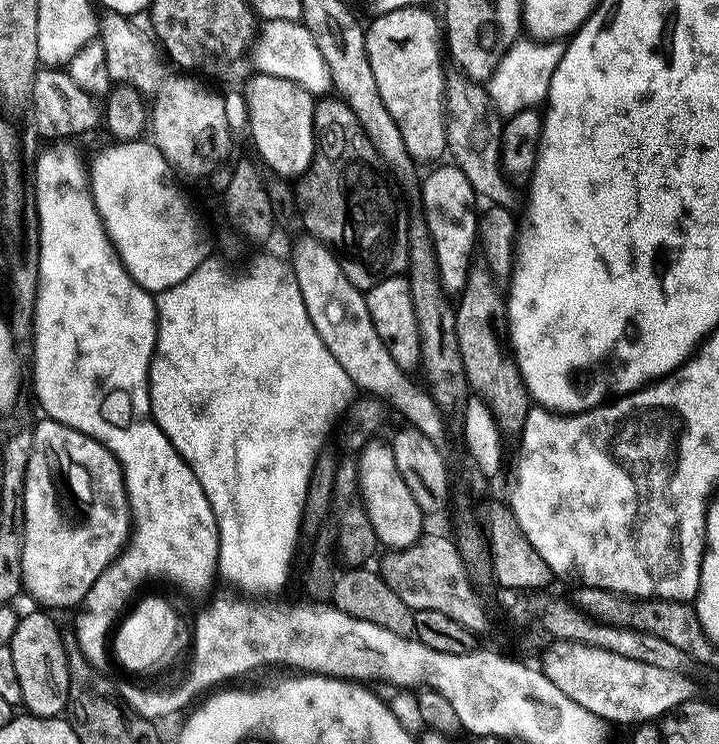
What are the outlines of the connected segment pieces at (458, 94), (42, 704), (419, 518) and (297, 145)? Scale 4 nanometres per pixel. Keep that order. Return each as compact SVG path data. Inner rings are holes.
M457 74L449 75L444 81L444 125L446 126L446 149L451 163L466 174L471 188L481 199L488 199L491 205L495 207L511 207L514 196L513 189L507 182L503 172L500 171L500 149L480 148L484 144L484 119L490 113L490 101L483 83L472 80L470 77ZM452 155L452 156L451 156Z
M44 610L36 611L40 612L21 615L17 619L10 647L14 654L14 668L18 670L19 685L22 686L23 707L28 707L25 709L31 715L56 718L70 704L73 684L72 676L68 673L68 652L64 649L64 636L59 626L48 617L51 615Z
M373 438L358 453L358 496L374 526L377 541L383 547L385 544L385 549L409 548L425 531L424 511L420 509L418 502L414 502L414 494L410 494L406 482L402 482L402 474L398 470L398 462L394 460L391 443L384 441L383 444L380 438Z
M261 71L258 76L252 76L244 88L244 100L248 103L248 124L252 127L252 140L260 151L260 156L269 164L271 171L285 178L298 178L307 171L314 162L312 151L316 144L312 141L314 129L314 96L302 85L296 84L286 77L272 76Z

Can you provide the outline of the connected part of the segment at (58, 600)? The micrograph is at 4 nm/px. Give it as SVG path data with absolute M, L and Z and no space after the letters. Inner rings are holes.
M40 418L40 421L37 422L36 428L31 429L32 433L32 447L28 449L26 453L26 463L28 469L26 470L26 490L24 491L24 529L22 531L22 578L21 585L25 593L29 592L34 599L37 600L37 605L43 606L45 609L53 610L52 608L72 608L75 609L77 605L83 601L84 596L90 590L90 586L94 586L94 582L104 573L108 568L108 565L116 559L118 553L121 551L122 545L125 543L126 537L130 532L130 513L128 511L128 492L124 488L124 471L120 469L120 464L114 458L114 454L110 454L110 450L106 450L106 446L102 446L94 438L90 438L86 434L82 434L78 430L74 430L70 426L66 426L62 422L57 420L49 420L47 418Z

